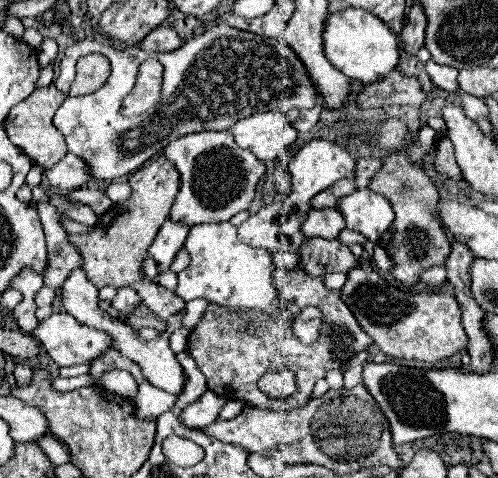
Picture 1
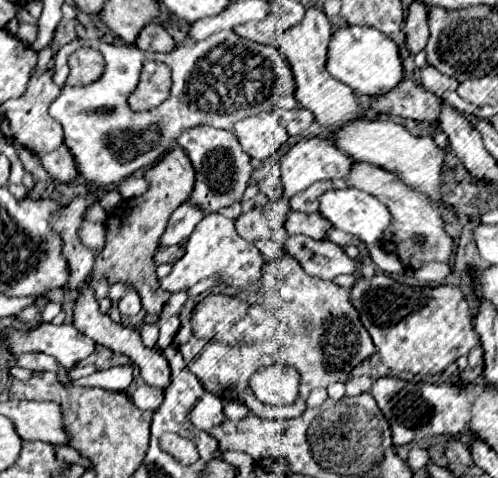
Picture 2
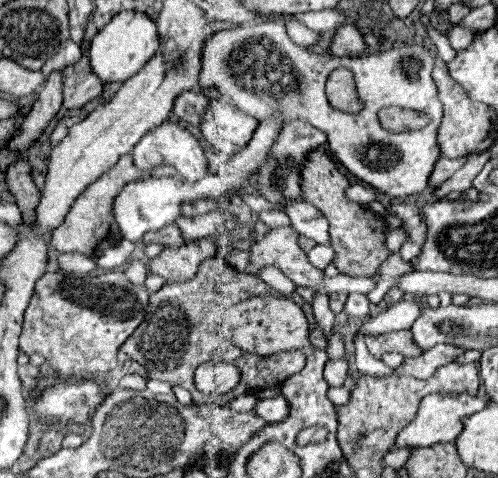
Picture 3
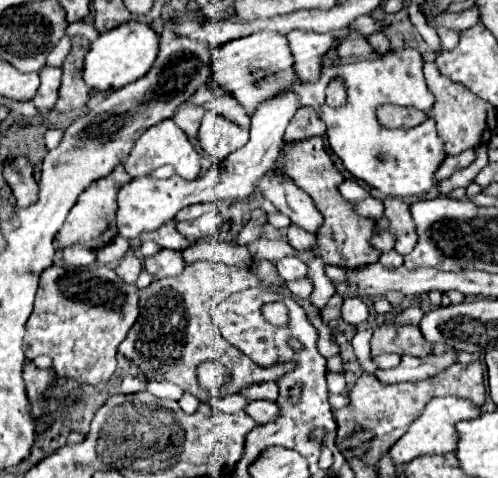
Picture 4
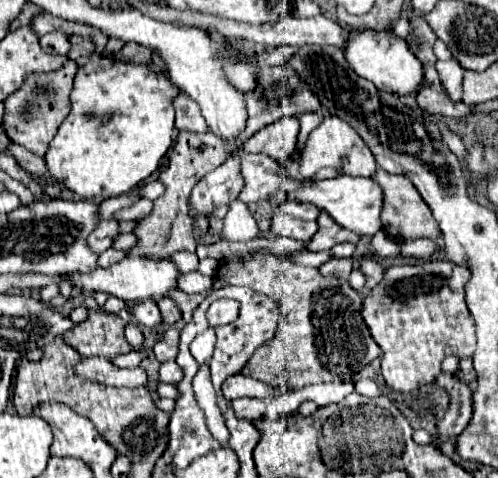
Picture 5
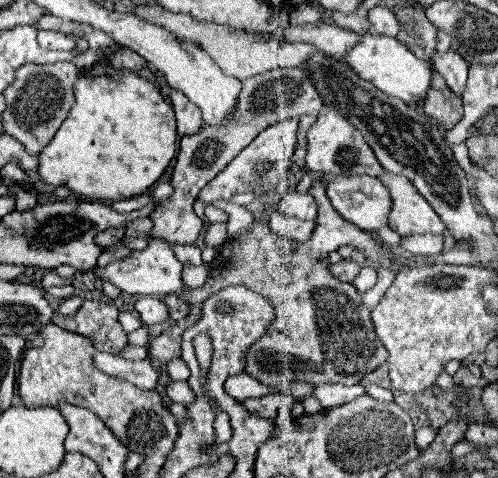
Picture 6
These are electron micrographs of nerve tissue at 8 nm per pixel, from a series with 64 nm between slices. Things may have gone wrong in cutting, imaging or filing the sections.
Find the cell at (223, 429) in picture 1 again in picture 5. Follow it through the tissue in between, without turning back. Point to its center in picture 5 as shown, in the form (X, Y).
(349, 444)

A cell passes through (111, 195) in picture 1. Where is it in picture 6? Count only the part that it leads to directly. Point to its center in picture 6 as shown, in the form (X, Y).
(160, 193)

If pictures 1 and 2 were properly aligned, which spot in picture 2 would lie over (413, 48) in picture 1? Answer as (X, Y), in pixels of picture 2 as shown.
(411, 59)

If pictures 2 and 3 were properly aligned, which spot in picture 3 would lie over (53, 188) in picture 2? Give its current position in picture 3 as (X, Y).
(444, 195)

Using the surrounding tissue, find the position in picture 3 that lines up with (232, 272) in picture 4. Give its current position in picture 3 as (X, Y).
(238, 275)

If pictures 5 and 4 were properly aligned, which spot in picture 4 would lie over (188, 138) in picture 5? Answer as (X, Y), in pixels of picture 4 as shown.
(309, 138)

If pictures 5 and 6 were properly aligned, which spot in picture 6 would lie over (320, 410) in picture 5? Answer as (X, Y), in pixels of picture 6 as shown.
(325, 410)

